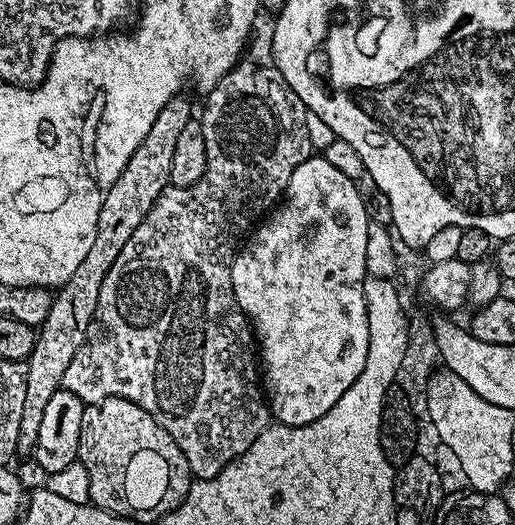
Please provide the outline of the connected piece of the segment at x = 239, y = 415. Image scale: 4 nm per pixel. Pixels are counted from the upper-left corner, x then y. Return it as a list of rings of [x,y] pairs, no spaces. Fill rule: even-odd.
[[[240,61],[229,73],[225,73],[225,77],[221,77],[221,81],[217,81],[217,85],[211,91],[206,92],[205,99],[207,104],[203,107],[203,115],[201,114],[207,154],[205,177],[201,177],[201,181],[197,181],[197,185],[192,187],[167,186],[161,197],[157,197],[153,209],[149,209],[145,221],[137,225],[137,233],[133,233],[133,237],[125,241],[121,257],[117,257],[113,269],[109,269],[105,277],[105,285],[101,285],[101,301],[97,301],[95,322],[91,324],[91,331],[81,345],[77,357],[69,361],[69,369],[65,369],[62,385],[62,390],[73,393],[84,405],[99,403],[109,397],[121,397],[141,405],[141,409],[145,409],[145,413],[153,416],[166,429],[169,437],[177,441],[181,453],[185,453],[185,461],[189,461],[191,474],[195,479],[217,477],[217,473],[225,470],[227,464],[247,452],[249,445],[253,445],[253,441],[257,441],[259,434],[272,422],[271,409],[267,405],[265,391],[261,386],[261,371],[257,366],[257,347],[253,342],[253,328],[246,313],[240,311],[239,306],[235,304],[231,262],[241,246],[241,240],[252,230],[253,224],[262,220],[284,198],[289,177],[293,177],[293,169],[297,169],[297,165],[301,165],[313,155],[309,129],[305,129],[308,110],[297,97],[297,93],[289,89],[289,85],[274,66],[262,67],[259,63]]]

